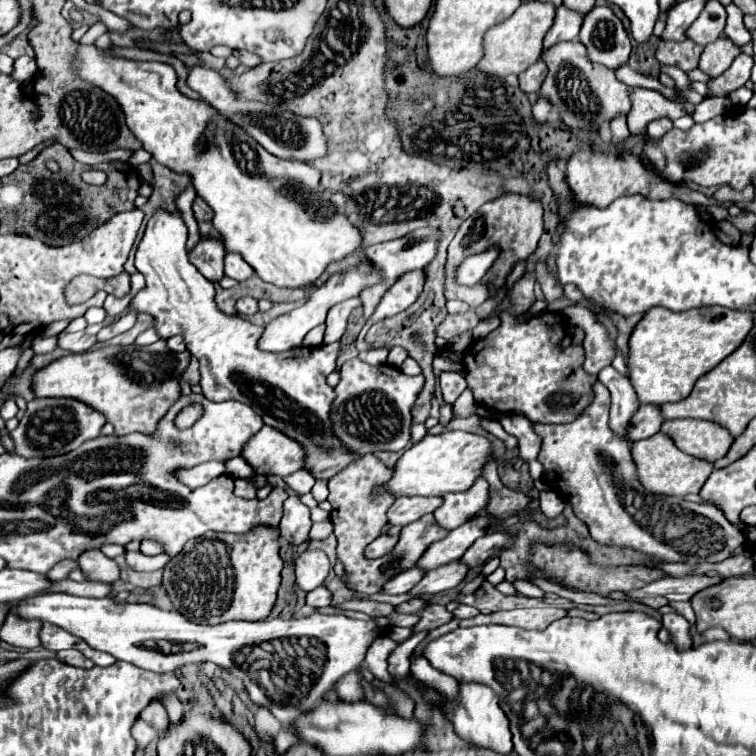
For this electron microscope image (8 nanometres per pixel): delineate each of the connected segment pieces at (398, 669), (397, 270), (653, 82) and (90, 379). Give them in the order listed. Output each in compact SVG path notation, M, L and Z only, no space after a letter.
M426 632L422 634L416 634L412 638L408 638L406 642L398 644L394 648L394 652L389 655L388 658L388 669L389 673L397 680L401 680L410 673L410 654L414 652L416 644L426 636Z
M420 228L406 238L374 244L366 248L364 256L382 268L386 280L394 282L400 274L422 270L426 264L430 264L436 258L440 236L440 228Z
M624 64L622 68L616 68L616 70L614 70L614 74L616 74L616 78L618 78L618 80L622 80L622 82L624 82L624 84L628 84L628 86L642 86L642 88L658 90L658 92L660 92L660 94L664 94L666 98L672 98L672 100L674 100L674 88L666 88L666 86L662 86L658 78L644 76L644 74L640 74L640 72L632 70L628 64Z
M158 340L142 348L136 348L134 344L106 346L54 360L34 374L32 388L40 398L78 398L92 408L98 408L106 420L114 424L118 436L130 432L154 432L156 422L162 418L162 414L166 414L174 400L178 400L176 382L188 364L188 350L176 354L166 346L166 340Z

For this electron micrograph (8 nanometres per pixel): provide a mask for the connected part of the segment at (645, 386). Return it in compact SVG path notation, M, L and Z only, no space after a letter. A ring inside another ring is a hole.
M722 306L692 308L686 312L650 308L634 326L628 340L626 366L638 402L660 406L686 398L700 376L718 366L742 344L752 328L752 318L750 310L730 310Z

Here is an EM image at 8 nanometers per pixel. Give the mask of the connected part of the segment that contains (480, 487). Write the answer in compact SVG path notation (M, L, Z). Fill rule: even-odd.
M483 474L472 484L472 488L460 492L460 494L444 494L442 504L434 510L436 522L446 530L458 528L470 516L478 514L480 508L484 508L486 500L488 500L489 488L490 484Z

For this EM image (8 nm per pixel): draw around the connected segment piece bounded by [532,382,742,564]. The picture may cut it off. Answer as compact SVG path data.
M594 382L592 386L594 398L592 402L582 410L582 414L568 424L532 424L534 432L542 438L542 448L538 454L540 464L544 466L542 482L560 494L564 498L574 514L588 526L590 536L608 546L626 546L640 550L648 556L662 558L666 562L684 562L684 564L696 564L696 562L722 562L726 560L738 546L742 546L742 536L738 528L734 528L722 510L718 510L714 504L702 504L702 502L686 502L676 496L658 496L652 492L646 492L638 480L634 480L634 464L630 460L630 448L628 440L624 436L618 436L610 426L610 392L600 382Z

